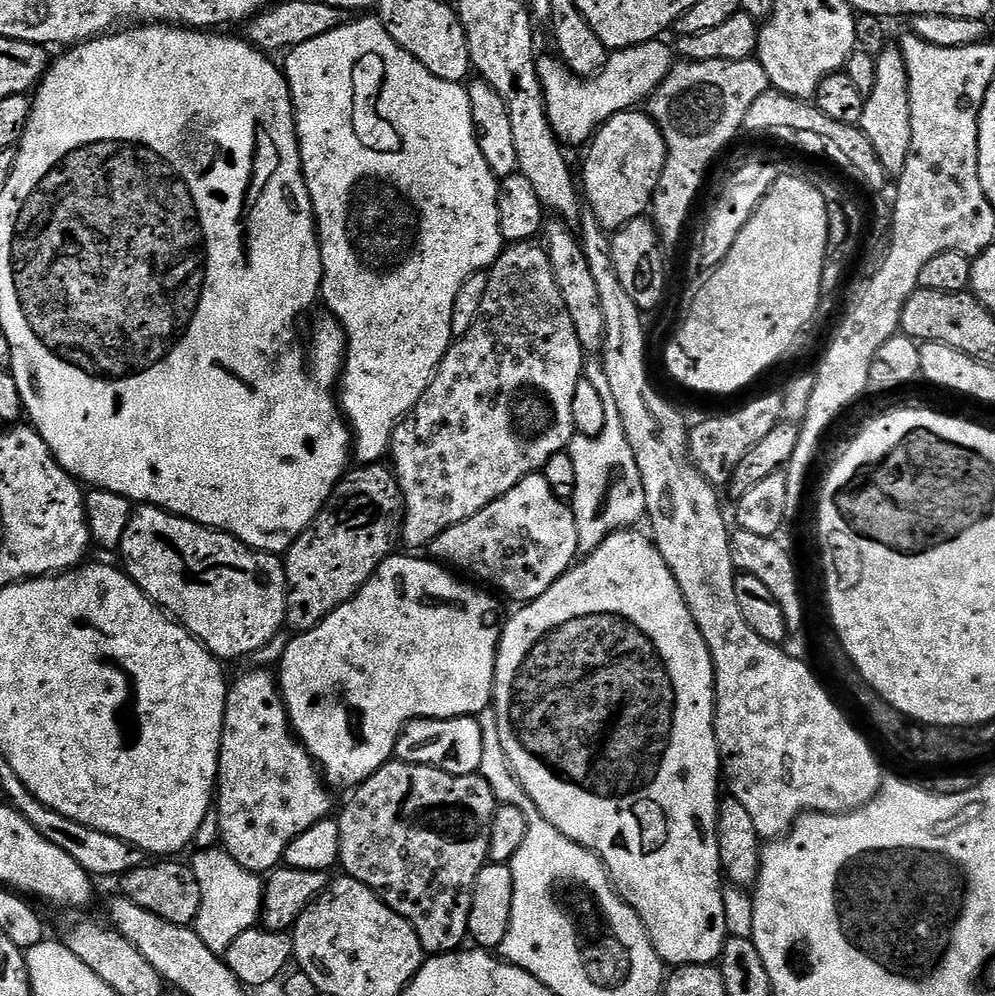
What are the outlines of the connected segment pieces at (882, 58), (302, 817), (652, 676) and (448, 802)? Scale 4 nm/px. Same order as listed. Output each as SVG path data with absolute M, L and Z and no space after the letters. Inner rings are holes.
M889 46L876 57L878 75L874 77L874 90L866 97L862 118L858 127L866 134L870 146L878 154L880 164L889 177L898 178L906 166L910 154L910 82L906 74L906 62L899 47Z
M260 671L264 672L248 672L236 681L233 679L228 689L214 810L218 814L220 844L224 851L230 853L238 866L257 874L268 874L281 867L290 842L294 842L298 834L333 815L333 793L316 761L292 730L277 677L268 673L271 671Z
M625 530L608 536L598 550L587 553L569 568L567 574L558 578L558 582L554 582L542 598L517 607L517 612L509 620L507 617L500 634L496 685L492 691L498 718L498 738L506 758L512 763L512 773L526 794L530 794L542 818L566 834L566 838L578 842L580 847L595 852L612 879L613 888L636 911L637 921L665 965L716 964L729 937L724 909L726 884L722 879L716 833L722 799L720 751L714 730L716 675L710 650L686 606L686 598L682 598L682 590L678 590L678 582L670 566L666 566L666 558L662 558L655 543L645 533L644 536L640 530Z
M391 759L383 764L369 780L364 781L351 793L348 805L344 808L344 813L338 816L340 825L340 862L339 867L347 875L354 877L358 882L370 886L394 910L394 914L402 914L410 926L418 934L422 942L425 953L439 954L442 952L455 952L461 947L463 940L469 939L468 923L470 922L470 906L474 898L474 886L478 874L484 869L485 864L489 863L488 851L490 850L490 826L494 822L494 814L498 807L498 801L494 790L490 790L490 782L482 775L475 776L455 776L446 774L446 770L438 770L430 766L414 766L398 759Z

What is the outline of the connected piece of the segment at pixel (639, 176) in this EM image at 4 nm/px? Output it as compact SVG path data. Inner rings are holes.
M644 110L620 112L610 117L606 123L596 129L587 145L588 157L584 160L584 178L582 174L582 196L586 201L587 211L602 227L619 230L631 220L641 219L649 211L652 194L656 191L666 166L668 151L660 128Z

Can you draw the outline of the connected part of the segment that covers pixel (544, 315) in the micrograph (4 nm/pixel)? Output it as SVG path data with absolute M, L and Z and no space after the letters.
M527 240L521 244L508 244L500 252L500 256L487 269L486 298L482 298L482 310L478 310L478 318L474 318L474 326L466 330L466 334L459 337L449 348L437 366L434 378L422 394L414 409L414 417L405 418L396 425L392 435L390 449L390 467L396 473L396 481L400 493L404 496L404 511L402 513L402 540L409 544L409 549L427 549L438 534L442 534L450 526L458 522L466 522L466 518L474 518L478 510L494 502L502 494L506 494L522 478L539 473L554 454L565 451L574 435L574 414L570 414L570 406L574 403L574 386L584 376L586 353L578 342L578 334L574 334L574 321L570 318L570 310L566 310L566 302L562 298L562 290L554 282L554 270L550 266L548 250L543 243L536 240Z

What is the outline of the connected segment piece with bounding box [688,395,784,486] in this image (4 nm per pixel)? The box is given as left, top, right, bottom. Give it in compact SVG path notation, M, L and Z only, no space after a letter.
M779 395L760 396L749 402L737 412L728 412L725 416L712 416L693 427L688 433L688 455L696 469L707 478L713 486L726 486L732 481L734 468L746 455L750 446L758 446L776 424L781 423L784 415L784 401Z

